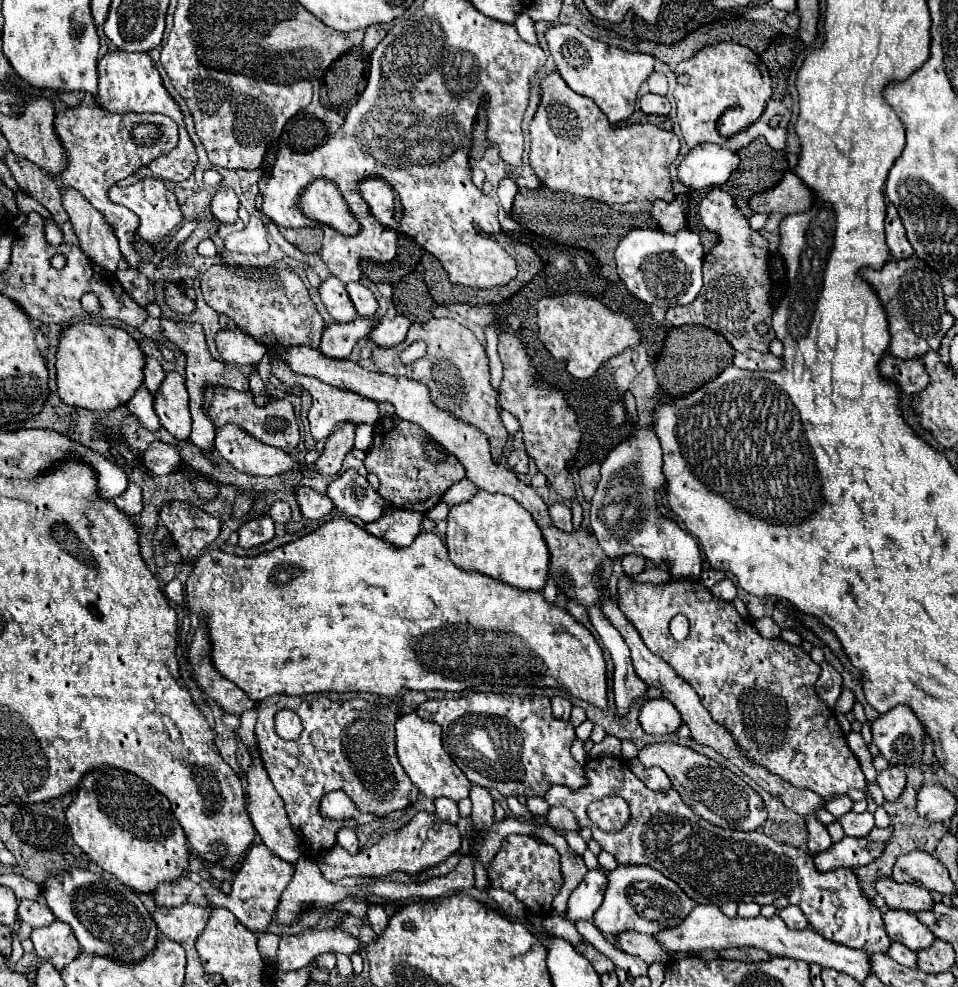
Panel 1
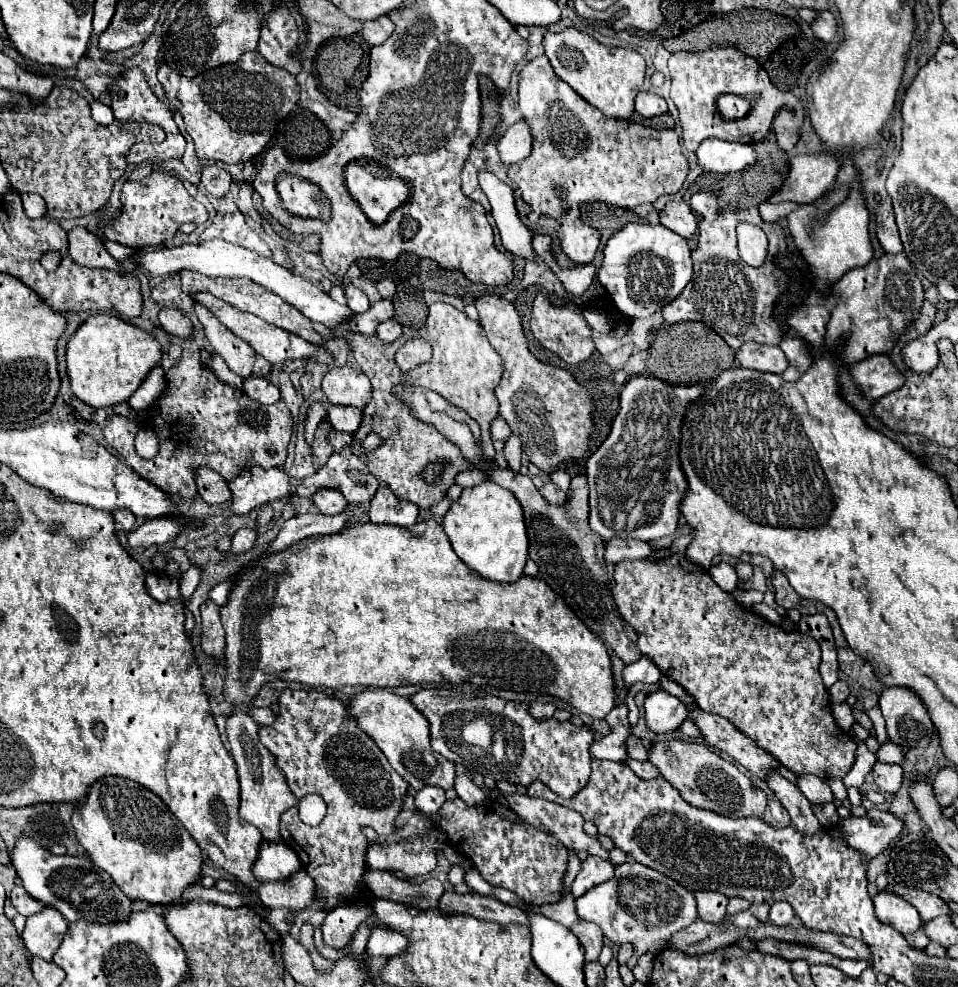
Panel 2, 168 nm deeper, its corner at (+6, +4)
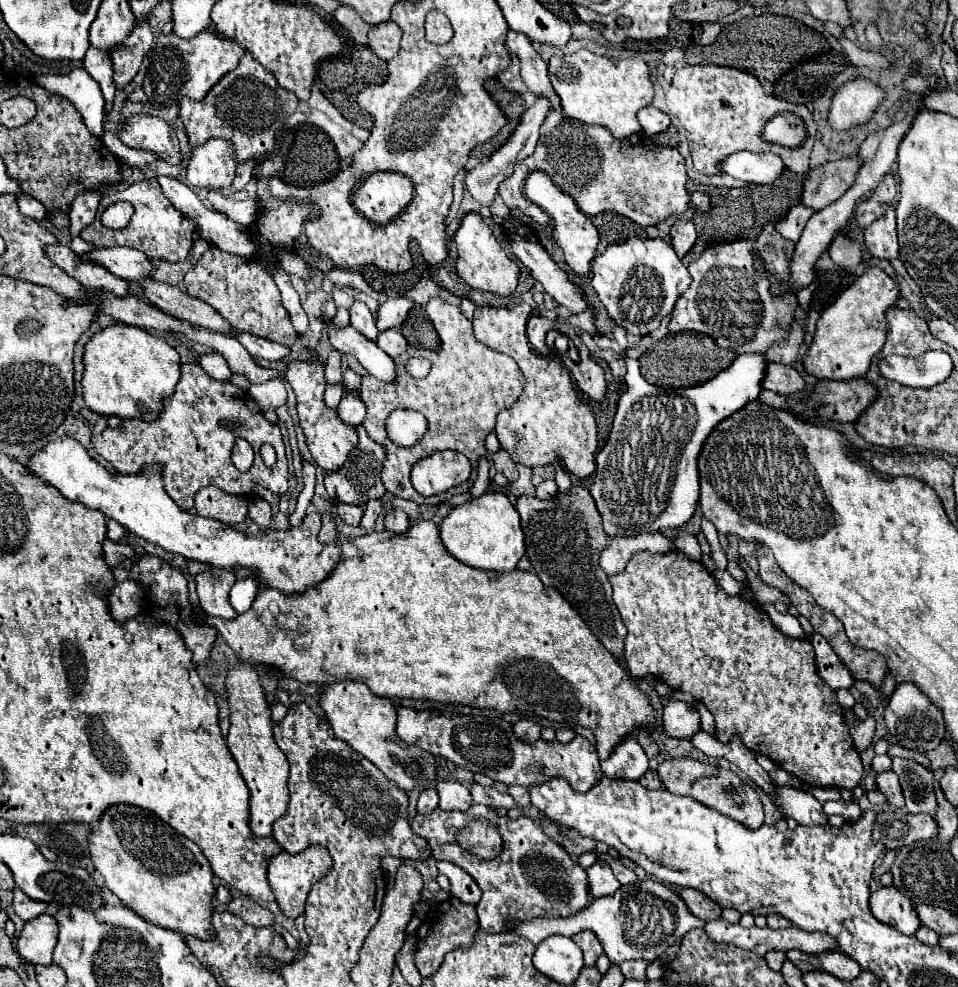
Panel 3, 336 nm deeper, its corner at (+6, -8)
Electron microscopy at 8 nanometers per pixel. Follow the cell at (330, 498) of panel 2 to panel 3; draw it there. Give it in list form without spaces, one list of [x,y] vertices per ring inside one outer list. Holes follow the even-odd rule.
[[[334,501],[336,509],[338,509],[338,517],[352,525],[352,527],[360,527],[360,521],[362,521],[362,515],[364,515],[364,509],[358,507],[358,505],[346,505],[346,503],[340,503],[340,501]]]

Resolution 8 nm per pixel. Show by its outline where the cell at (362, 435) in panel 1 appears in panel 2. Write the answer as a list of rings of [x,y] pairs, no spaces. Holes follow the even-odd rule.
[[[340,405],[328,409],[328,417],[334,429],[342,433],[356,433],[362,425],[362,411],[360,409],[342,409]]]

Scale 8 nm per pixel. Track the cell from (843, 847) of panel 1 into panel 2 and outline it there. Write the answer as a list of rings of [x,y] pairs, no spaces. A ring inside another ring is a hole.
[[[870,809],[866,817],[848,817],[840,825],[844,843],[850,849],[868,855],[868,859],[884,851],[900,831],[902,823],[892,813],[878,809]]]

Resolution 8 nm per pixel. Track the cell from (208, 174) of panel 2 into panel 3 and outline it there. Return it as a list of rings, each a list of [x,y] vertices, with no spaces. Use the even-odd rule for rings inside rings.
[[[208,139],[192,151],[190,163],[186,167],[188,185],[198,187],[228,187],[234,181],[236,171],[234,145],[226,139]]]

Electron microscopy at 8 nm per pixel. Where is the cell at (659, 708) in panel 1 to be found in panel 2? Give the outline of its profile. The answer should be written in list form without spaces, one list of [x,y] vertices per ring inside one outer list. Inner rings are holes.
[[[654,691],[646,695],[644,719],[650,731],[654,733],[676,731],[686,717],[688,717],[688,707],[678,697],[666,691]]]

